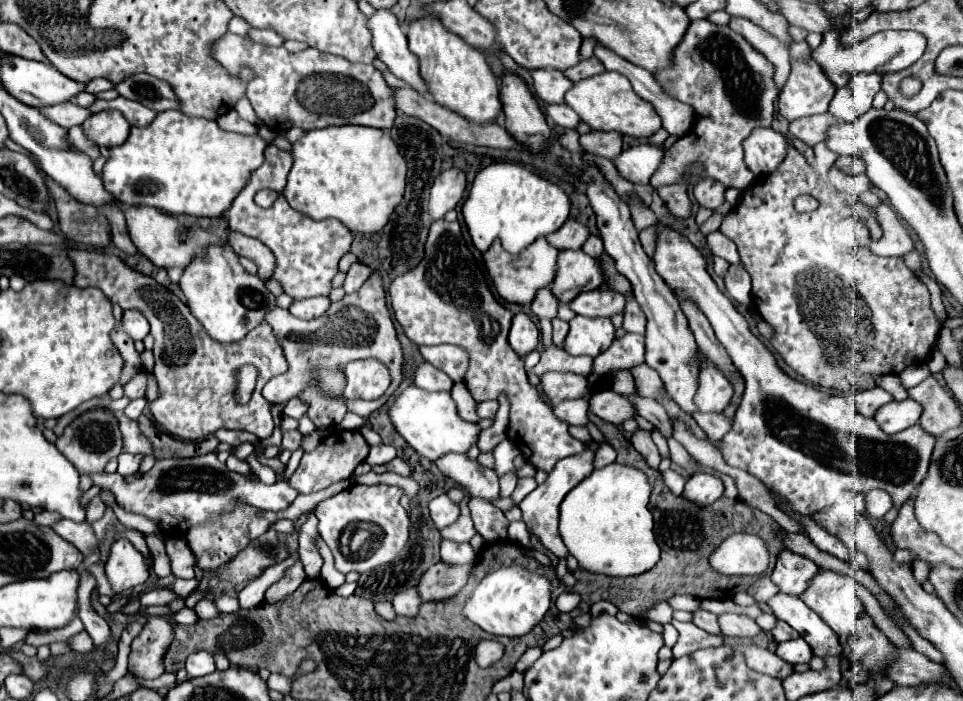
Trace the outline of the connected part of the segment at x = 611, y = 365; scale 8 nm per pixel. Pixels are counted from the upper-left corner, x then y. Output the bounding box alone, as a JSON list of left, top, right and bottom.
[594,332,644,376]

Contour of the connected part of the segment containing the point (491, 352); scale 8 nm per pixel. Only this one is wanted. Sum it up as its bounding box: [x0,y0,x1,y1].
[390,222,586,472]

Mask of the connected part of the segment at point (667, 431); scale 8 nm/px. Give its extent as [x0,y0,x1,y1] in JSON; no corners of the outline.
[624,394,672,436]

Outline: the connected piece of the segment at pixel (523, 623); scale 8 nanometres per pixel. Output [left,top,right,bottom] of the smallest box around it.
[463,565,552,636]

